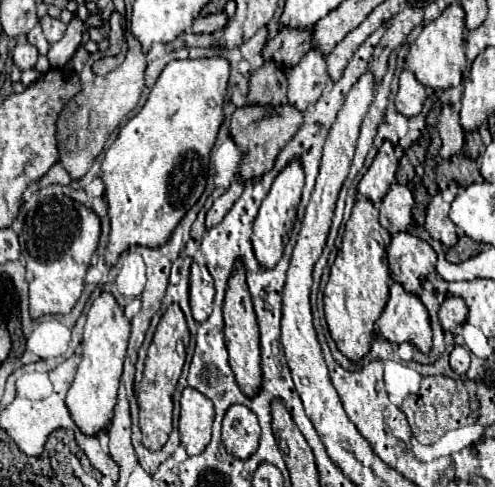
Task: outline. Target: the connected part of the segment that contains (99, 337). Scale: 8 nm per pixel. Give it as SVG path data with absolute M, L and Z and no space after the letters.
M102 292L88 310L84 340L82 340L82 362L66 394L66 408L84 436L98 436L100 432L110 428L110 420L114 418L114 404L116 404L118 384L126 358L128 338L130 338L130 322L126 320L124 310L116 304L112 294Z

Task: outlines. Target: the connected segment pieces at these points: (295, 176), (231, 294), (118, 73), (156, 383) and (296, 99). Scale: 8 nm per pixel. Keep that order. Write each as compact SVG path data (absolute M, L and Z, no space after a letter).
M292 158L288 162L288 166L284 170L280 170L280 174L276 176L276 180L272 182L272 188L268 192L268 196L264 198L260 212L254 220L254 234L252 234L252 246L254 246L254 254L258 258L258 262L266 268L274 268L276 262L282 258L286 240L290 238L290 232L294 228L294 220L296 220L296 208L300 204L300 196L302 196L302 188L304 188L304 168L302 162L296 158Z
M242 260L234 264L234 276L228 280L226 296L224 296L224 332L226 332L226 348L230 354L230 368L236 376L236 382L240 390L246 396L254 396L258 386L260 386L260 336L258 336L258 322L252 306L250 292L246 288L246 276L242 268Z
M126 27L125 39L128 45L126 58L116 70L108 72L106 76L94 76L92 64L100 58L100 54L92 54L80 72L80 92L62 108L56 120L56 144L60 154L60 164L66 168L72 180L80 180L96 156L102 152L108 136L118 128L124 116L128 116L142 94L144 88L144 70L146 70L146 56L142 54L140 44Z
M170 304L164 316L160 318L160 324L156 328L154 340L148 348L144 378L140 384L138 394L138 406L140 406L140 430L142 430L142 444L148 450L158 450L166 444L170 432L172 432L172 394L176 390L182 366L184 366L184 354L178 354L178 344L188 344L190 332L186 326L186 318L178 304Z
M312 48L290 72L288 102L298 110L306 110L330 84L332 80L326 72L326 56L318 52L318 48Z

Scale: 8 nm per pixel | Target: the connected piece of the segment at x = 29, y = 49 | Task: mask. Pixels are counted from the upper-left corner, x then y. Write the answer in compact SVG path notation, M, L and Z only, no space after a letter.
M20 42L14 48L12 56L14 56L14 64L18 66L18 70L24 72L24 70L32 70L34 68L34 64L38 60L38 50L28 42Z

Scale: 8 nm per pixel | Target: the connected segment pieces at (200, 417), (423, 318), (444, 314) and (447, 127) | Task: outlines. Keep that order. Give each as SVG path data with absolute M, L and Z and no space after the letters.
M186 386L182 392L180 410L180 440L190 456L200 454L210 442L214 406L198 390Z
M392 284L390 300L376 326L378 334L392 344L410 342L424 354L432 348L428 310L418 296L404 292L400 284Z
M450 296L450 298L446 298L446 300L442 302L438 316L440 316L442 330L454 334L456 328L466 322L466 318L468 318L468 306L464 304L462 298Z
M444 106L438 116L438 132L442 138L442 148L440 148L442 160L448 160L460 154L464 148L464 130L458 120L460 120L460 114L458 114L458 108L454 106Z

